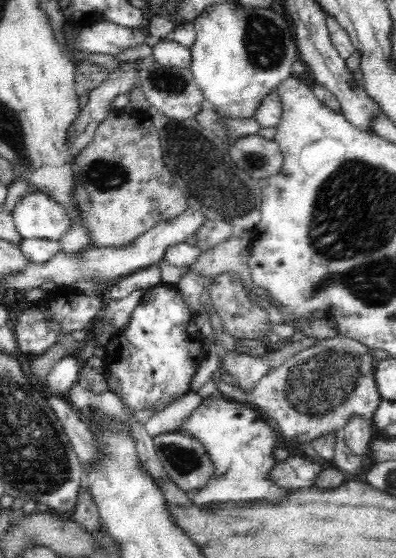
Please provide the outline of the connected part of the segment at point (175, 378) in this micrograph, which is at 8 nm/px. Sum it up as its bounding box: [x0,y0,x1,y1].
[99,284,204,418]

